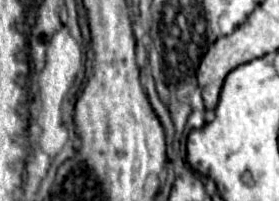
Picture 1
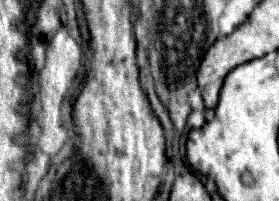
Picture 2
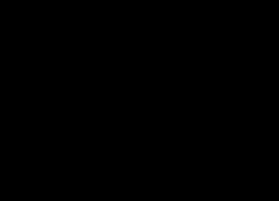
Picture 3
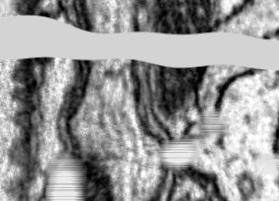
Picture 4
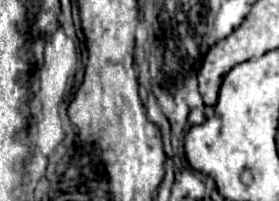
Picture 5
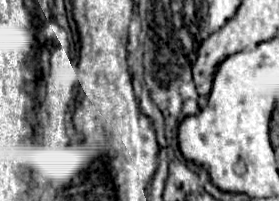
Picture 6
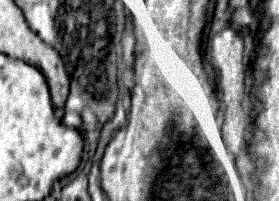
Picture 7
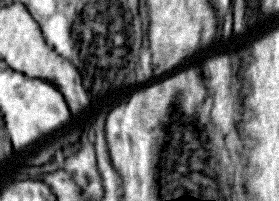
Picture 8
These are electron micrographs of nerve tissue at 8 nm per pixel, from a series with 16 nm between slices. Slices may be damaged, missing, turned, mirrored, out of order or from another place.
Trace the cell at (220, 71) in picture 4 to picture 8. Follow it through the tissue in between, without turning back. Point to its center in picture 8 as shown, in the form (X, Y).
(19, 40)

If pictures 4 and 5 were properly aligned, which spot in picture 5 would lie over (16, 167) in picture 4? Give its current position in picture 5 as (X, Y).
(18, 147)

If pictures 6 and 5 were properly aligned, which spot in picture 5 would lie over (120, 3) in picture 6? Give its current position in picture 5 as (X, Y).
(126, 12)

